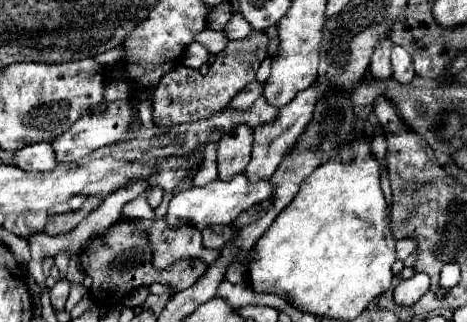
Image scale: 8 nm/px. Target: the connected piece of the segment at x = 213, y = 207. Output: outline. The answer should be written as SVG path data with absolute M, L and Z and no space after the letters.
M246 173L234 175L234 179L226 183L222 183L222 179L214 179L206 187L190 187L178 193L170 201L170 207L166 213L168 227L176 227L178 221L188 221L198 229L204 229L208 225L230 225L242 211L270 199L272 193L274 193L274 183L270 179L258 179L250 183L250 179L246 179Z

